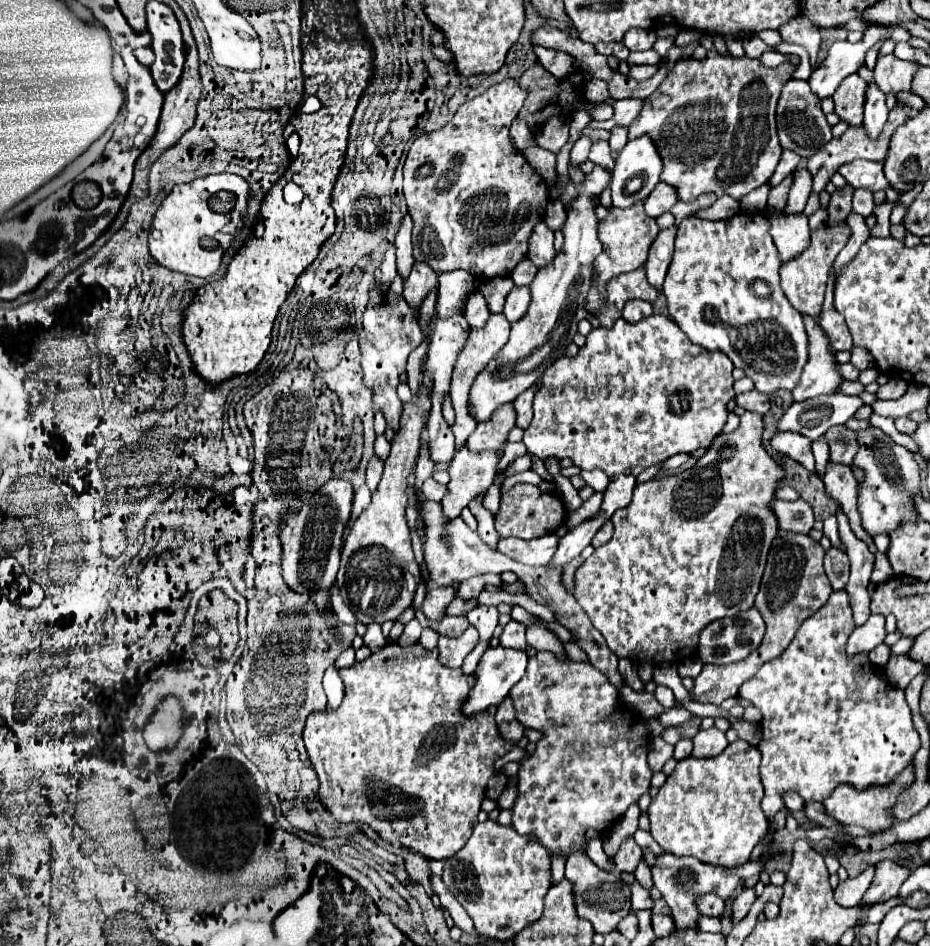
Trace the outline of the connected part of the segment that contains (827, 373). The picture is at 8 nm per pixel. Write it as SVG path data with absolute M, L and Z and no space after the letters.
M802 315L808 333L808 363L804 365L802 379L792 391L794 401L806 401L818 395L838 393L842 385L842 375L838 373L836 353L830 345L830 337L810 315Z

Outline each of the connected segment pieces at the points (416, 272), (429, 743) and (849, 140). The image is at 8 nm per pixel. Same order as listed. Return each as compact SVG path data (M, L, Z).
M414 263L410 277L404 281L404 299L420 311L426 295L438 285L438 275L424 263Z
M390 643L378 653L372 653L364 661L356 661L348 669L340 669L340 677L344 681L344 701L338 709L324 709L324 711L314 711L308 715L306 725L302 729L302 739L308 751L308 757L312 761L312 767L318 773L320 779L320 799L326 805L326 809L332 813L332 817L340 823L350 823L350 821L360 821L370 825L384 841L388 843L400 843L410 847L412 851L430 857L430 859L448 859L456 851L460 851L466 841L472 835L472 829L478 821L480 813L480 803L484 801L484 789L490 777L496 773L494 763L504 757L510 749L516 747L516 741L506 741L496 727L494 715L490 713L476 713L474 717L466 717L462 713L462 701L466 701L470 689L474 687L474 675L466 675L462 669L450 669L438 661L438 649L426 651L420 643L400 647L398 643Z
M896 105L892 111L890 111L890 117L888 117L888 123L880 135L878 141L872 141L868 139L866 131L860 127L860 129L848 129L840 139L832 139L830 143L826 143L822 149L818 149L818 153L814 153L810 159L808 159L808 171L812 175L812 193L820 193L824 191L826 183L832 179L832 175L844 165L844 163L850 163L854 159L870 159L870 161L884 161L886 153L888 153L888 141L892 137L892 133L896 131L898 125L902 125L910 115L910 109L908 107L902 107L902 105Z

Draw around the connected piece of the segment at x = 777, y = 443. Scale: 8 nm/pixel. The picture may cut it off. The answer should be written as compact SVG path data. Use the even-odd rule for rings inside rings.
M778 433L778 435L774 435L772 445L782 455L792 457L794 461L802 463L806 469L810 469L812 473L816 473L816 465L814 465L810 441L806 437L802 437L800 433Z

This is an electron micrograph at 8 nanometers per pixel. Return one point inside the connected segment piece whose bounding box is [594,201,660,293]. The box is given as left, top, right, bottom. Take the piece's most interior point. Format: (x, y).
(626, 234)

